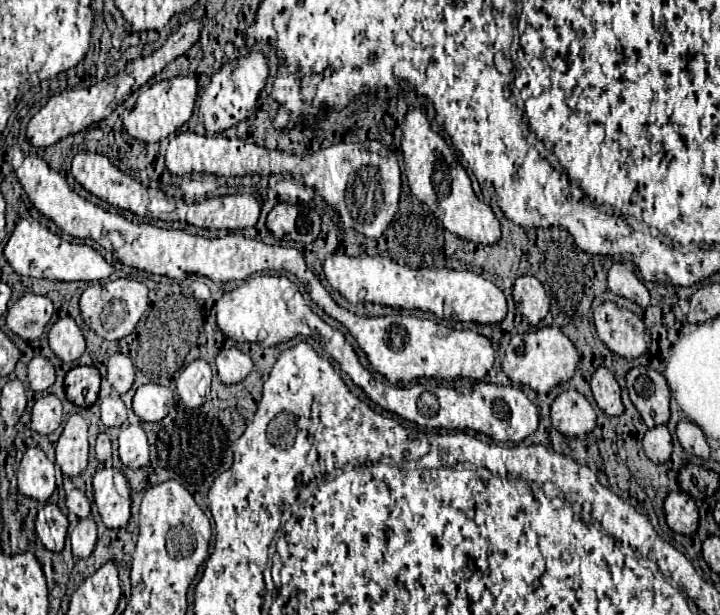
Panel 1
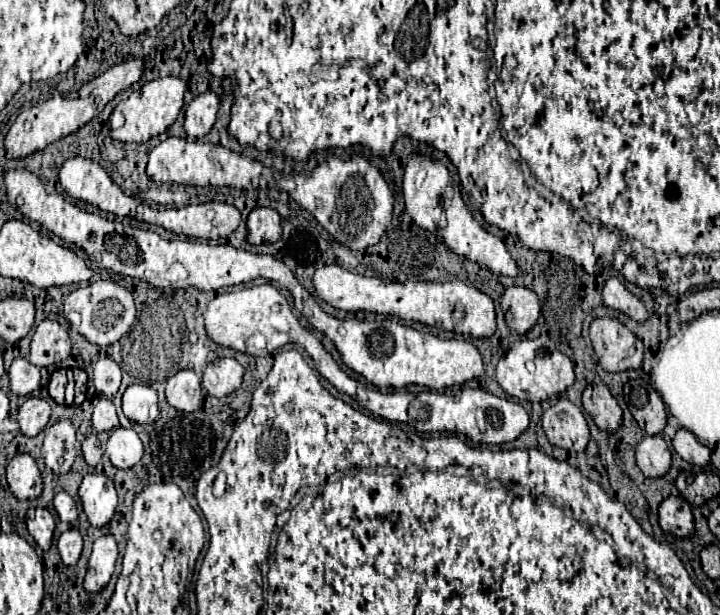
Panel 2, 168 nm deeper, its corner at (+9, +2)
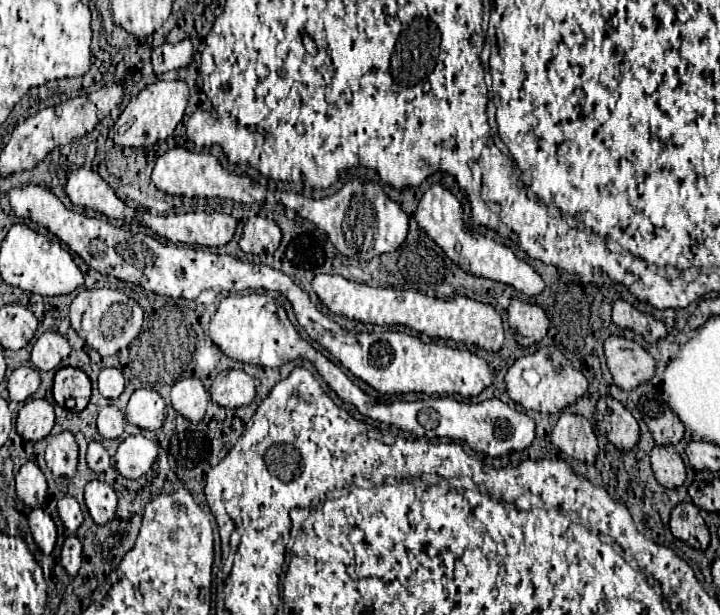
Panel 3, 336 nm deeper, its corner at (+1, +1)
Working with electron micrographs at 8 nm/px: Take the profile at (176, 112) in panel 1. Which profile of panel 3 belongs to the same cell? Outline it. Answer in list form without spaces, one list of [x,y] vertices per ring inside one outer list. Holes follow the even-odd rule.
[[[181,80],[175,82],[153,82],[149,84],[135,100],[133,108],[133,122],[125,134],[115,136],[115,144],[125,146],[125,148],[137,148],[137,146],[151,146],[159,140],[165,140],[167,136],[173,134],[175,126],[183,120],[185,106],[189,100],[187,84]]]

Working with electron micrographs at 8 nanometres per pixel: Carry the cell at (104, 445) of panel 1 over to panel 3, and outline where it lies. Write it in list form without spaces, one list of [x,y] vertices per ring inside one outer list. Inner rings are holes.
[[[91,442],[87,448],[87,466],[101,476],[109,468],[109,454],[101,442]]]

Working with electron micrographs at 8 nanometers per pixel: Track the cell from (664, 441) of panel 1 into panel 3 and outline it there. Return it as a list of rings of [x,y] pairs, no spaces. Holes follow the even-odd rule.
[[[655,446],[651,452],[651,466],[663,488],[679,488],[685,482],[685,464],[673,446]]]

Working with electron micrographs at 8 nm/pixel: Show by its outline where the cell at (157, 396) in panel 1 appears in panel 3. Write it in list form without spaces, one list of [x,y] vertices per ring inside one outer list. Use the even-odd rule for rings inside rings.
[[[135,390],[127,408],[125,418],[131,426],[137,426],[141,430],[159,430],[163,426],[163,420],[167,416],[165,402],[155,390]]]

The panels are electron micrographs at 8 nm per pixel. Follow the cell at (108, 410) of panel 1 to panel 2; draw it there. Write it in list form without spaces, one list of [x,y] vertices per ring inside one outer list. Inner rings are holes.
[[[99,399],[95,403],[95,411],[93,411],[93,427],[95,427],[95,431],[111,431],[117,425],[119,425],[119,419],[117,419],[113,401]]]

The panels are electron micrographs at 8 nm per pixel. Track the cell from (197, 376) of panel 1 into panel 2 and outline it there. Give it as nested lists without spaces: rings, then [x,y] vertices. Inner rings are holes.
[[[183,369],[167,379],[165,397],[171,407],[191,413],[199,407],[201,401],[201,379],[193,369]]]

